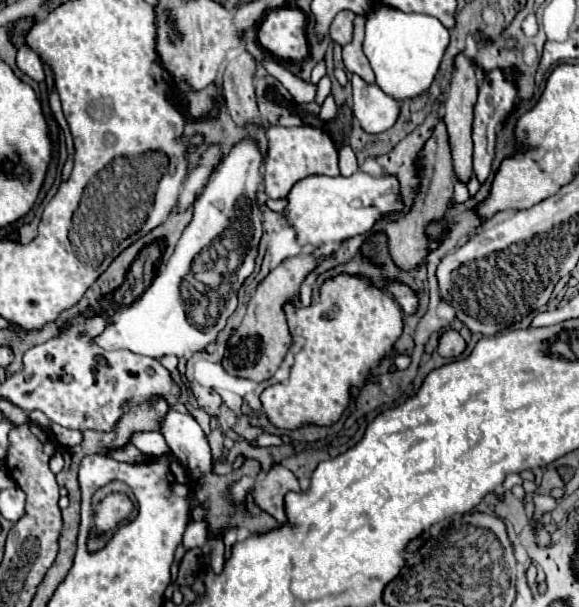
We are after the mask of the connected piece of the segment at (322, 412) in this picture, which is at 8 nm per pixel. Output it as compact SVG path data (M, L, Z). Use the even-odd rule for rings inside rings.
M336 274L322 282L318 290L318 298L310 302L310 306L302 306L300 302L286 302L284 306L286 322L290 328L290 334L302 336L304 344L294 356L294 364L290 368L288 384L274 384L268 386L260 394L262 410L270 424L274 424L280 430L296 430L308 424L316 426L332 426L340 420L344 410L350 404L350 390L354 386L362 388L372 378L372 368L376 368L394 348L396 340L402 334L402 310L394 302L392 296L388 296L384 290L376 288L374 282L360 274Z

